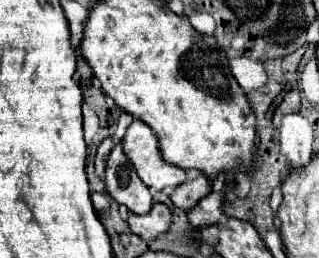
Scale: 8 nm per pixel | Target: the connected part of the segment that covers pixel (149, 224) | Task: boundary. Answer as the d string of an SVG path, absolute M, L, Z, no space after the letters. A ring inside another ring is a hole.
M156 203L150 213L146 215L134 215L130 213L126 223L130 231L142 239L156 239L158 235L166 233L172 221L172 213L164 203Z

